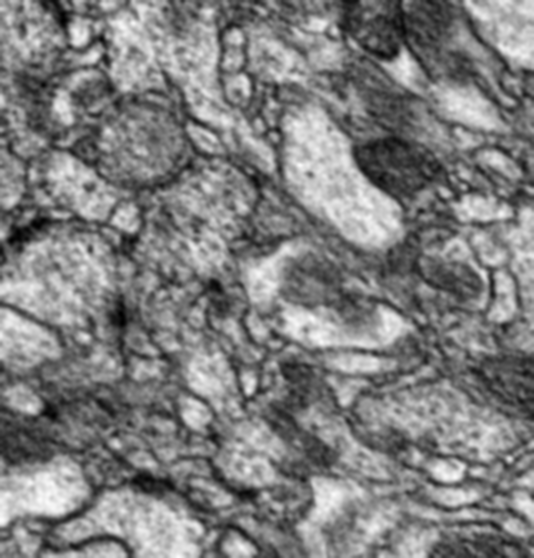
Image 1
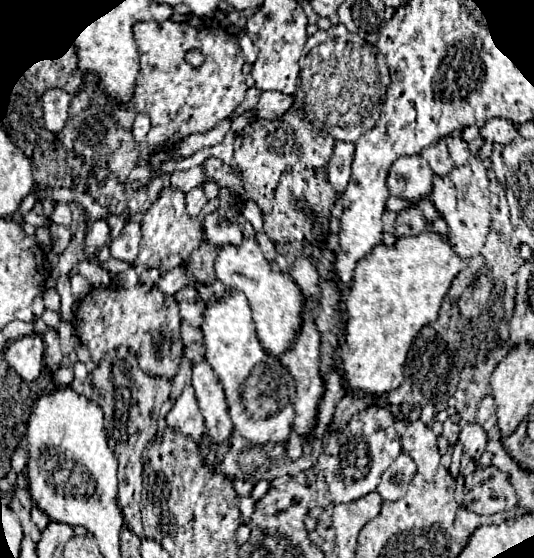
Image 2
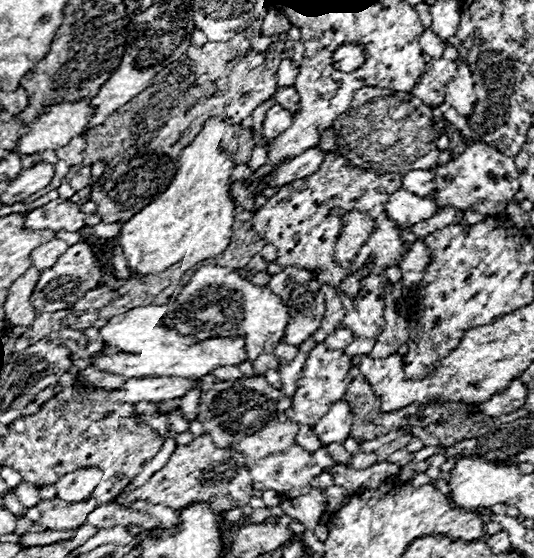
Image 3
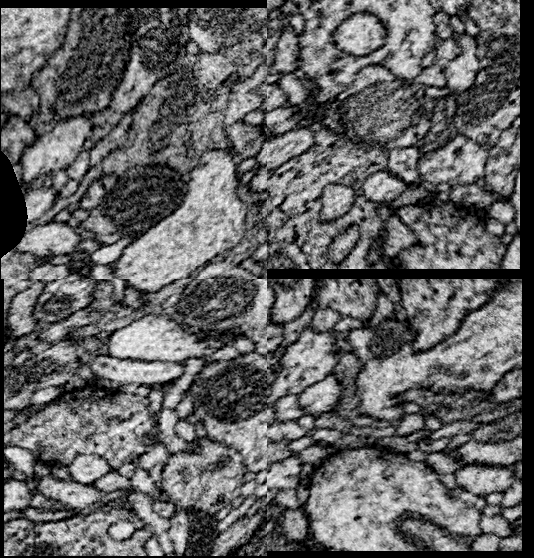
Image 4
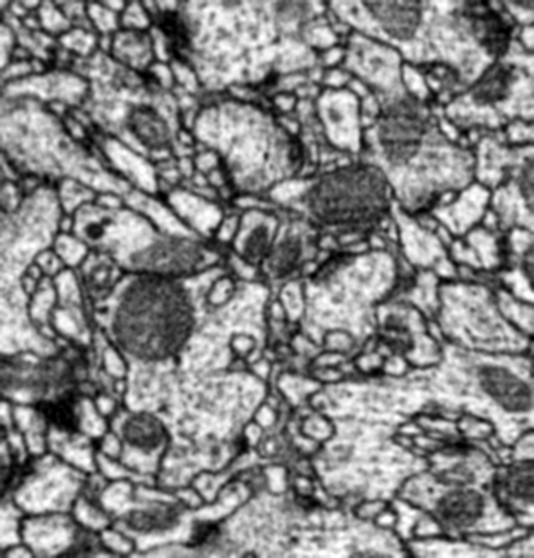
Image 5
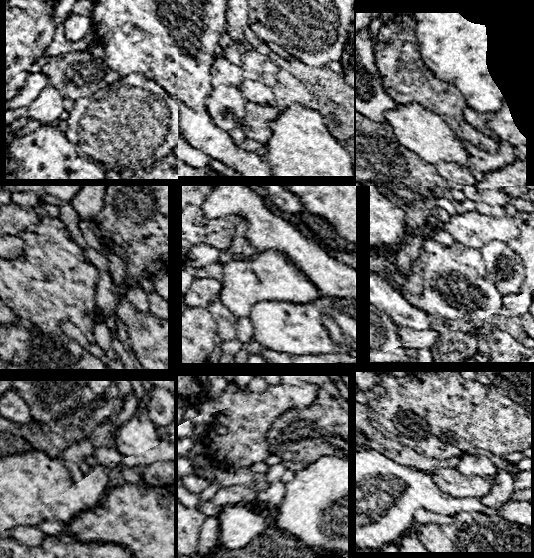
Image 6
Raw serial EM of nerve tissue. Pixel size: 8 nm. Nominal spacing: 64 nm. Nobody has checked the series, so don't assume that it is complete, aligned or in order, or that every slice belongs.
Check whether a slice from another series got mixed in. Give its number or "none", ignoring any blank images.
5

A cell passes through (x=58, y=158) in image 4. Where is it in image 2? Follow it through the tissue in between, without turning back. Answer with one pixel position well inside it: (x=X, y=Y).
(x=515, y=385)

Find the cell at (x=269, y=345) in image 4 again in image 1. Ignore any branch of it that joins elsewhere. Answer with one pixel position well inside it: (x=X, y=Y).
(x=251, y=354)

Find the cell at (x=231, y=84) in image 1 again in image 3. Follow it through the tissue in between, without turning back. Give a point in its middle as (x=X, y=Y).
(x=276, y=121)

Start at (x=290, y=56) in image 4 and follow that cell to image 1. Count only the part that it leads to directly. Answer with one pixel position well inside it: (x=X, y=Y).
(x=233, y=38)

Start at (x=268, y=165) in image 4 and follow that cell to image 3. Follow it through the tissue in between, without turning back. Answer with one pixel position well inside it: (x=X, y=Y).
(x=299, y=168)

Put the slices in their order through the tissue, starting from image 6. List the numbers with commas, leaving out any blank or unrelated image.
6, 2, 1, 3, 4

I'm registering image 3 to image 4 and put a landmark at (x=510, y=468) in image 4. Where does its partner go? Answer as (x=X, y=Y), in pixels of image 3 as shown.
(x=514, y=476)

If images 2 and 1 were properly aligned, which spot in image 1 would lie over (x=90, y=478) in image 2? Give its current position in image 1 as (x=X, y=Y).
(x=353, y=505)

